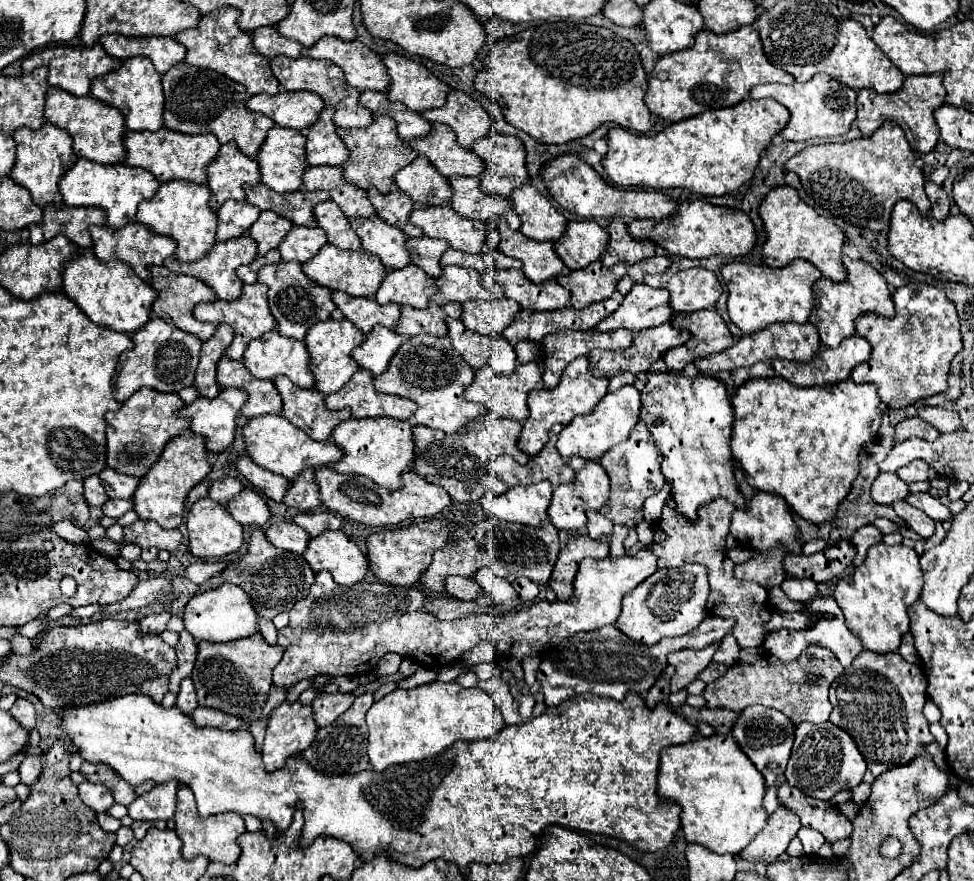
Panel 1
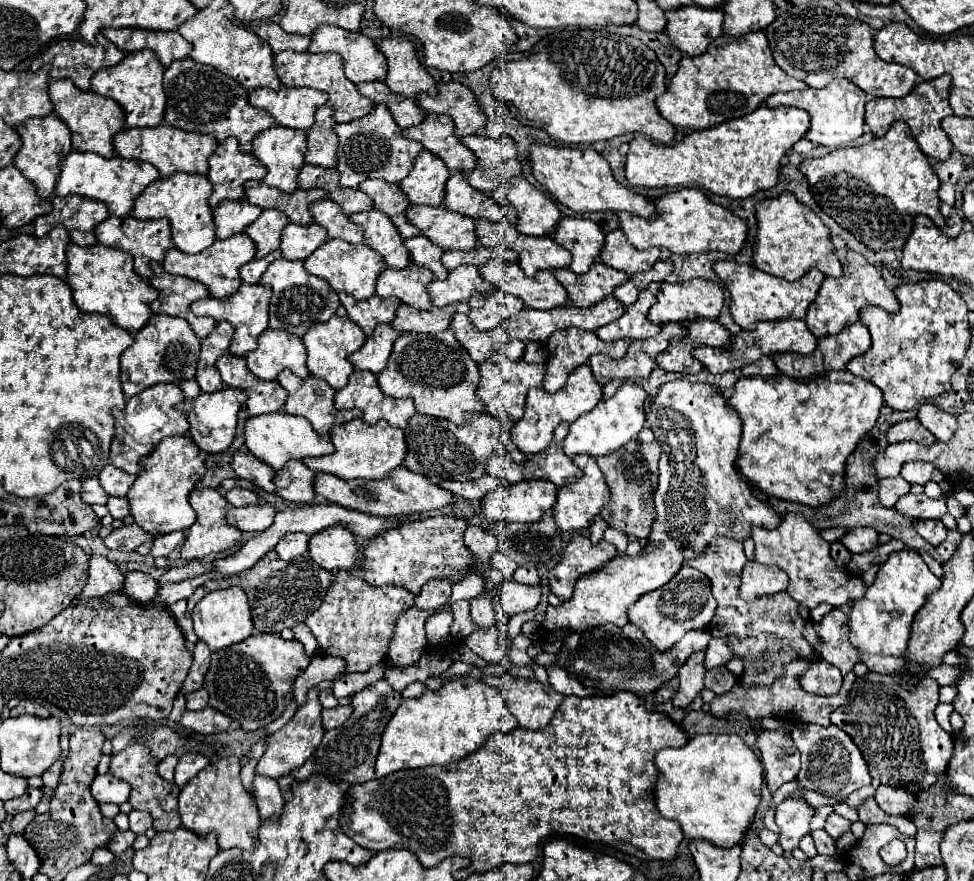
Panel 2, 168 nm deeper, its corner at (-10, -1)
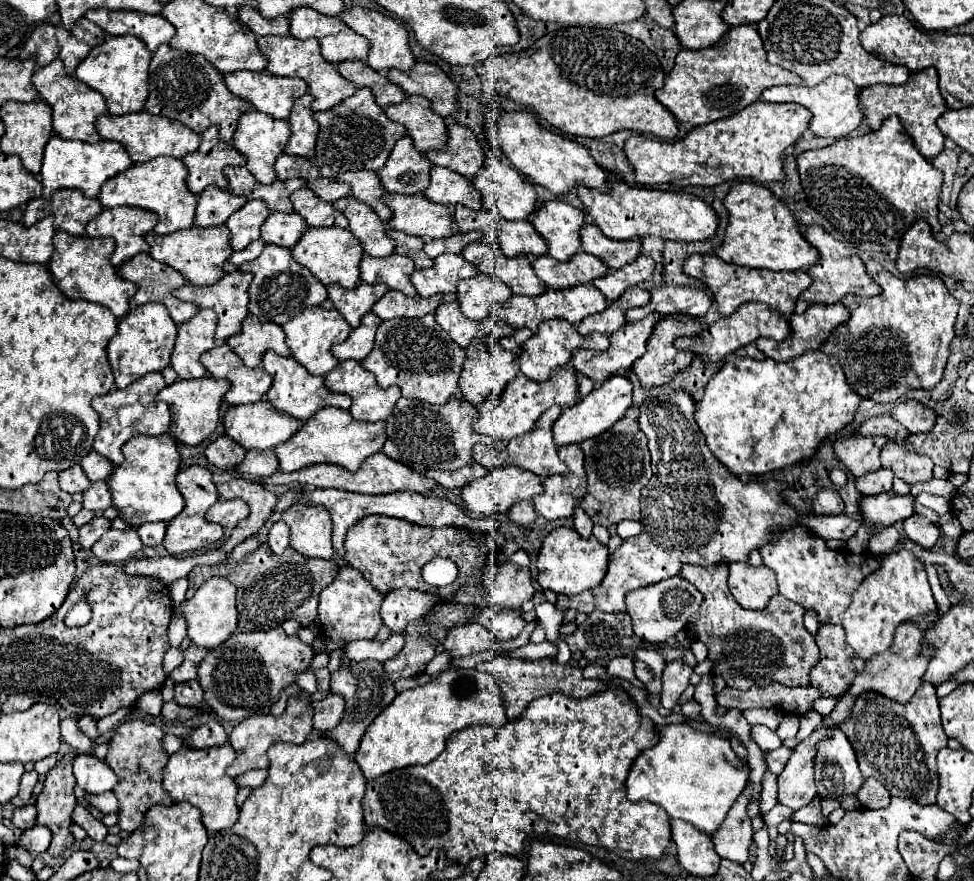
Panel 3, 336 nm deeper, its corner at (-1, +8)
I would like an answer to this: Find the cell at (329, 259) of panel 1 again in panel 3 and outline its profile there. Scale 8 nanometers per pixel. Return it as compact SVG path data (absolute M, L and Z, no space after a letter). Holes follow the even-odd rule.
M336 227L308 229L300 237L300 241L292 247L294 261L308 267L310 273L326 287L332 283L338 283L346 289L352 289L354 285L358 285L360 283L358 263L360 263L362 255L364 255L364 251L362 251L360 243L356 243L356 237L352 237L352 233L348 229L336 229Z

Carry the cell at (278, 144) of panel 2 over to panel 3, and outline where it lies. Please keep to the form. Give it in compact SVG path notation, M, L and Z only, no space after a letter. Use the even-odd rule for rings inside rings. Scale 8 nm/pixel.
M250 109L238 119L238 129L234 133L232 145L236 151L240 151L246 157L246 169L252 173L252 177L256 177L256 181L262 181L264 185L268 185L276 179L274 161L278 155L282 155L288 137L290 137L288 121L280 121L270 115L260 113L256 109Z

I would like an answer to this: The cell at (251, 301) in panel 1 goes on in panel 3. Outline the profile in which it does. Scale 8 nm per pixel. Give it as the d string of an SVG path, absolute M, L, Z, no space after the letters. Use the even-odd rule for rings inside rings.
M232 271L226 273L218 283L214 285L206 285L206 287L196 287L196 285L184 285L180 289L176 289L174 297L182 299L182 301L190 301L198 307L208 307L216 311L218 317L218 327L216 327L216 339L218 341L226 341L230 335L240 333L242 321L248 315L248 285L252 281L250 273L242 273L242 271Z

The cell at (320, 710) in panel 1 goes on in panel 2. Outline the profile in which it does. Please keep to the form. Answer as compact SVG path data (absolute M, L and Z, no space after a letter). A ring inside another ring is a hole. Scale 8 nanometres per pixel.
M337 706L331 710L323 710L323 728L339 728L351 716L351 706Z

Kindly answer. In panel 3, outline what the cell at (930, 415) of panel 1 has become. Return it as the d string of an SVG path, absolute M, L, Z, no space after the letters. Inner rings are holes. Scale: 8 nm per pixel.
M910 399L906 403L900 403L892 409L892 417L908 429L910 435L930 431L936 421L936 413L932 409L926 409L922 403Z

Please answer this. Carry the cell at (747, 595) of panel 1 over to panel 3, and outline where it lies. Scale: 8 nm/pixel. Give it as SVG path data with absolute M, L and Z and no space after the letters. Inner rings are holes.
M686 565L680 573L702 595L704 603L688 619L688 633L708 647L708 659L714 661L714 675L720 675L728 687L740 691L752 685L782 683L786 687L808 685L810 669L820 661L814 637L806 631L802 617L804 609L780 595L772 597L762 611L748 611L736 605L728 591L728 565L716 567L692 567Z

